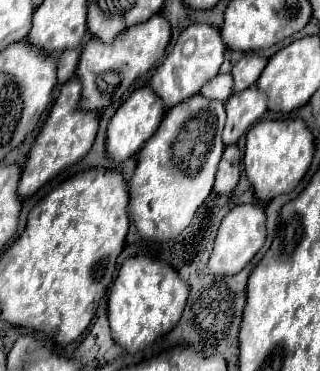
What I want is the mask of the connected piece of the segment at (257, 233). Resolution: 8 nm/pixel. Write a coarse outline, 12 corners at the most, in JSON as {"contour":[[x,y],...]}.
{"contour":[[237,205],[221,221],[213,275],[239,273],[265,243],[263,205]]}

